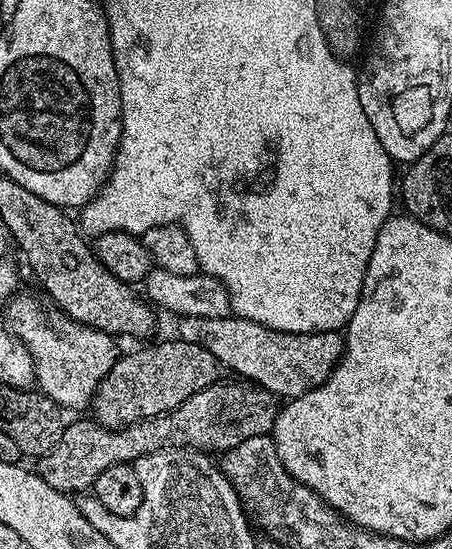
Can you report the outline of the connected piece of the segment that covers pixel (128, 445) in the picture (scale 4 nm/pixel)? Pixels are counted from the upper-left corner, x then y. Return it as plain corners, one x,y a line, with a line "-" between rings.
219,381
208,385
208,389
200,389
200,393
192,393
188,401
184,401
174,411
167,411
154,419
141,419
139,423
128,423
121,429
101,427
93,418
78,419
75,423
67,422
62,428
60,441
47,455
37,460
36,473
52,489
63,491
65,495
77,496
77,491
89,492
93,488
96,477
104,473
117,463
133,464
135,461
151,455
156,451
164,451
167,447
189,447
196,451
207,453
221,453
231,451
240,441
248,441
248,437
270,435
274,429
274,422
280,410
279,400
267,387
259,387
253,381
234,381
238,383
225,383

